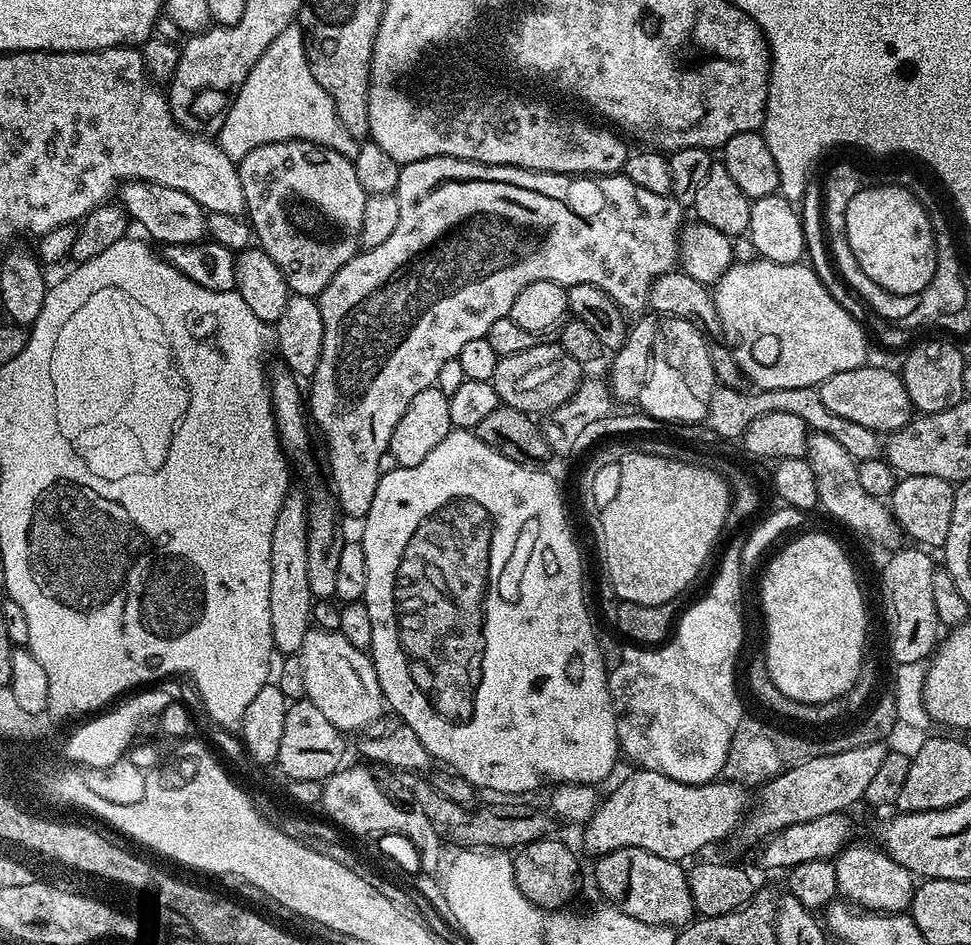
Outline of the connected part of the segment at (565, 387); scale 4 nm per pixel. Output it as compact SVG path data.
M537 342L530 350L522 350L522 354L500 357L498 370L494 370L491 383L501 405L529 414L547 414L562 406L576 393L582 379L580 369L581 362L571 357L559 342Z

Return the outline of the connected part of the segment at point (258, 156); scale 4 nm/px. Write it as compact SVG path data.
M276 140L273 144L263 144L254 150L250 150L250 154L246 154L246 158L238 161L238 167L242 178L242 194L246 194L246 206L248 207L246 219L252 225L259 247L263 248L266 254L270 254L270 258L274 258L274 262L278 262L278 270L282 270L288 287L293 293L319 297L320 291L328 285L330 278L334 278L334 274L338 274L338 270L342 270L342 266L346 266L346 262L350 262L350 258L354 258L362 248L360 242L362 216L366 214L366 202L369 193L364 191L362 182L358 182L355 163L347 160L342 154L338 154L338 150L327 148L321 144L306 142L305 140Z

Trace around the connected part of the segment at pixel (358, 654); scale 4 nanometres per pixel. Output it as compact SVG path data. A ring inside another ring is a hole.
M313 627L299 650L306 681L305 697L343 732L360 730L374 723L382 714L386 701L378 682L371 655L352 646L339 631Z

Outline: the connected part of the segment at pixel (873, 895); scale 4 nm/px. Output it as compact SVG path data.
M849 843L848 847L835 857L838 874L838 893L847 903L861 910L871 910L876 914L904 912L911 905L914 891L914 877L906 866L898 866L883 847L872 844Z

